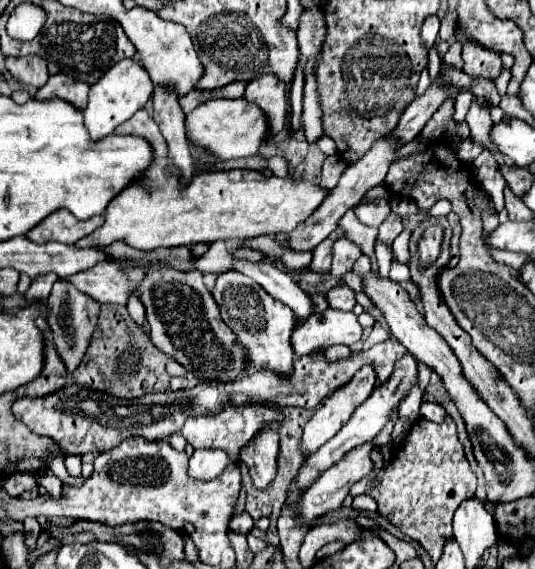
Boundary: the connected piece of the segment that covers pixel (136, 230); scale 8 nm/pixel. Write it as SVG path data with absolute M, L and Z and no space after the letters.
M142 108L128 122L120 124L116 134L146 138L154 150L154 162L146 168L140 180L132 182L110 202L104 214L104 224L90 236L78 240L78 248L110 246L118 240L136 250L156 250L170 246L192 246L214 240L244 240L260 234L288 234L304 222L328 194L310 182L294 182L278 176L264 176L258 170L230 170L194 174L188 186L180 184L180 170L166 160L166 140L156 122Z

